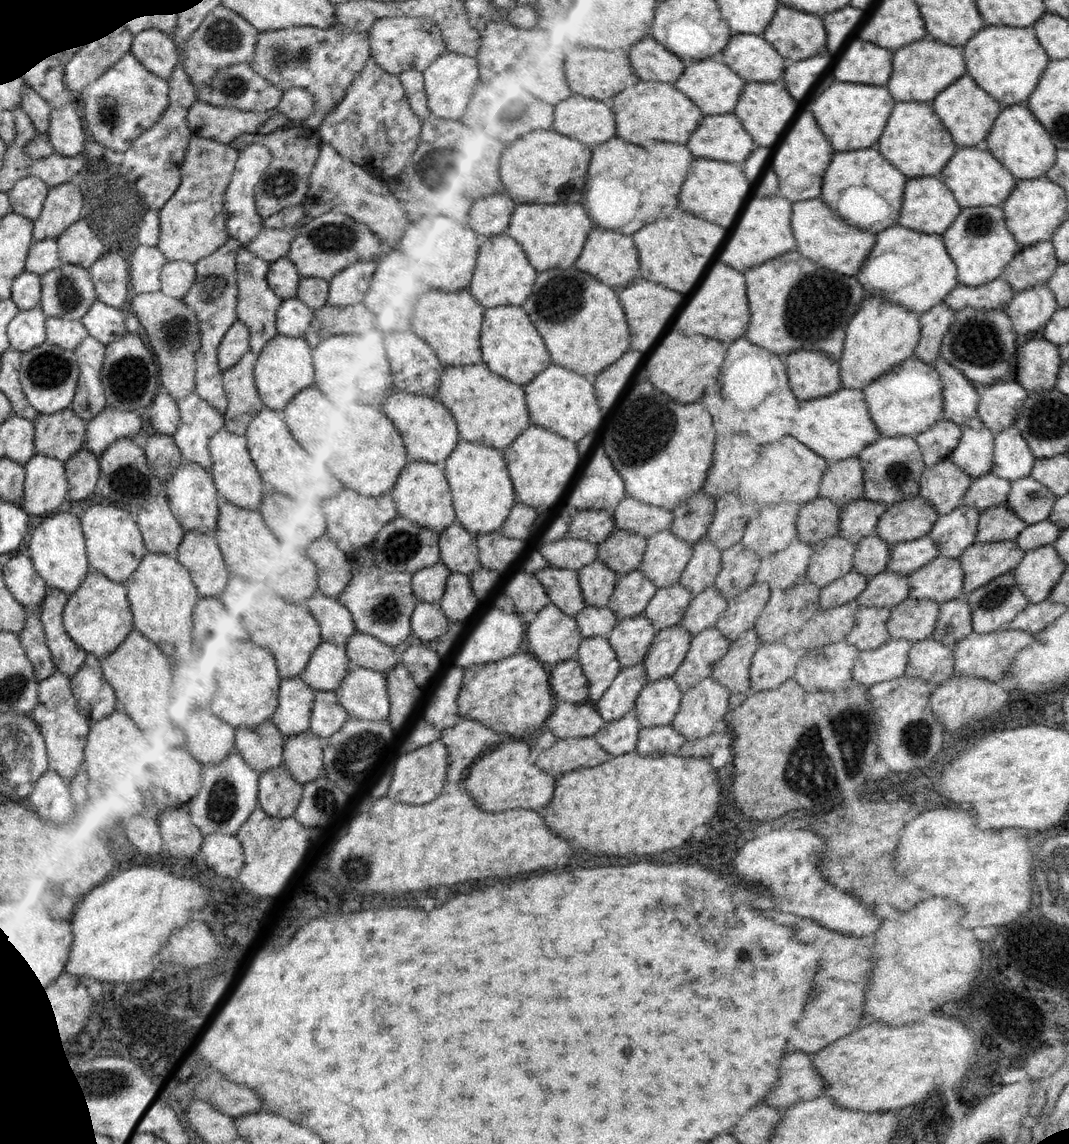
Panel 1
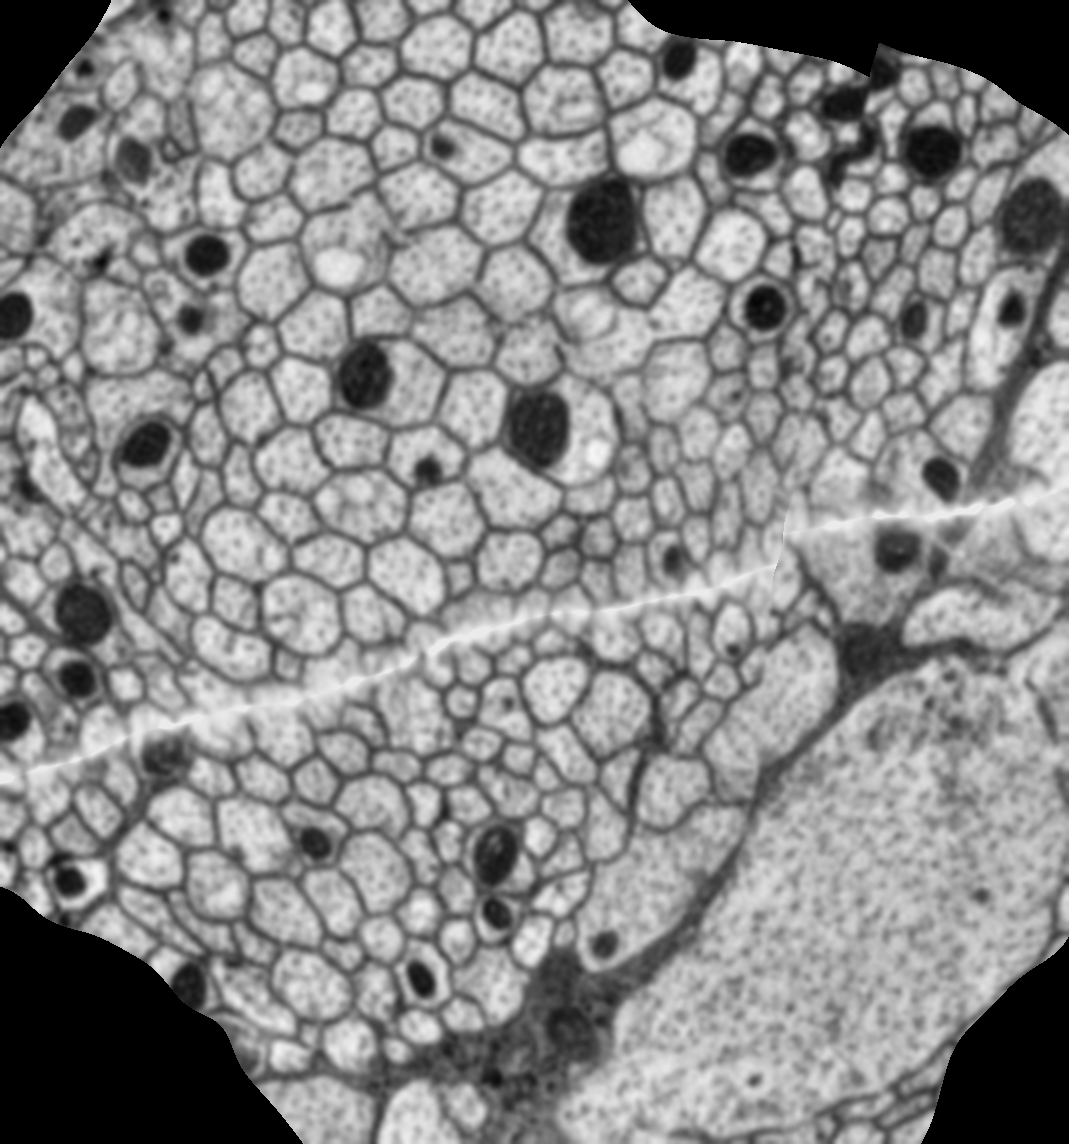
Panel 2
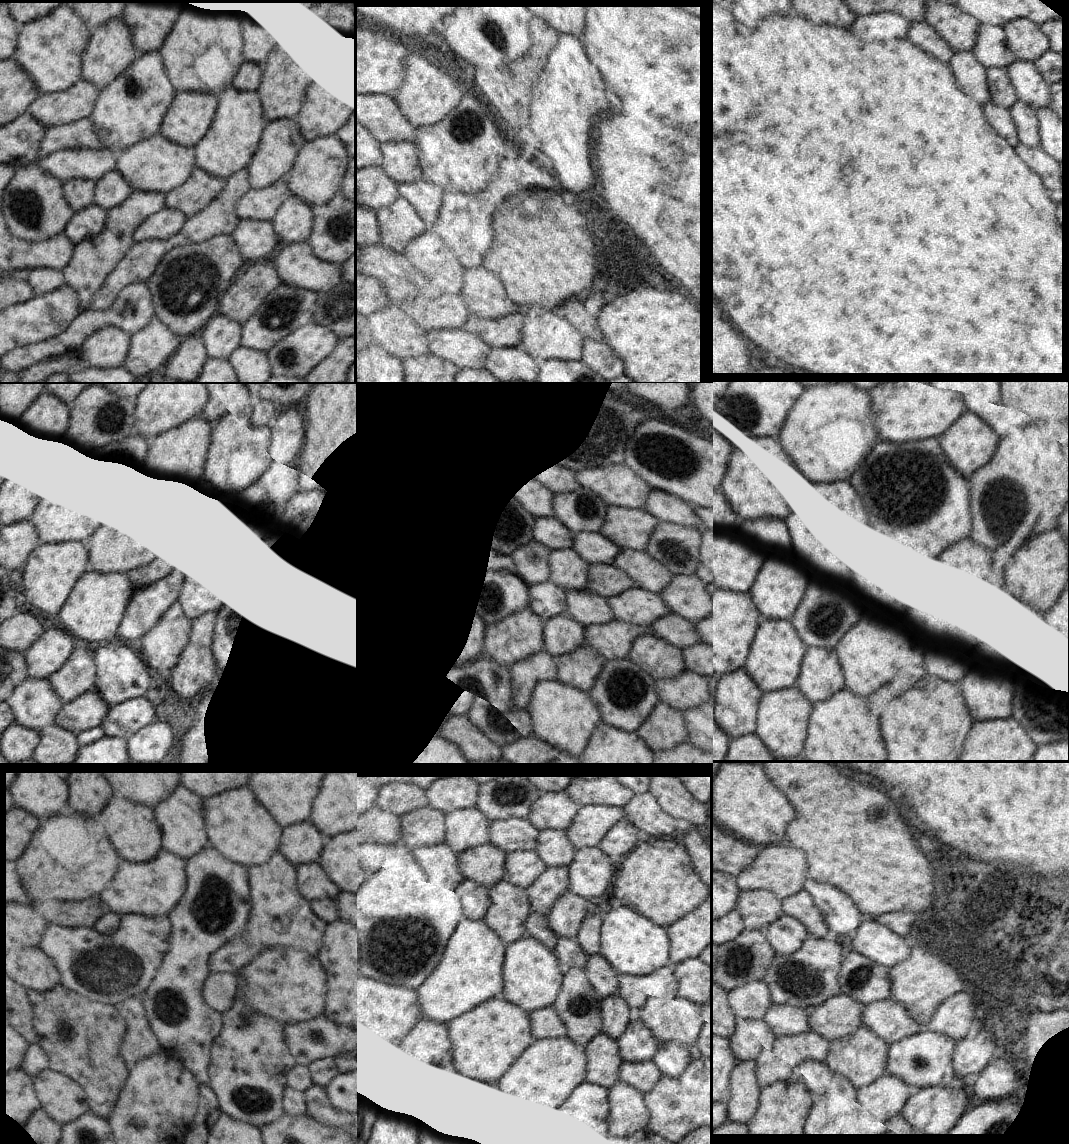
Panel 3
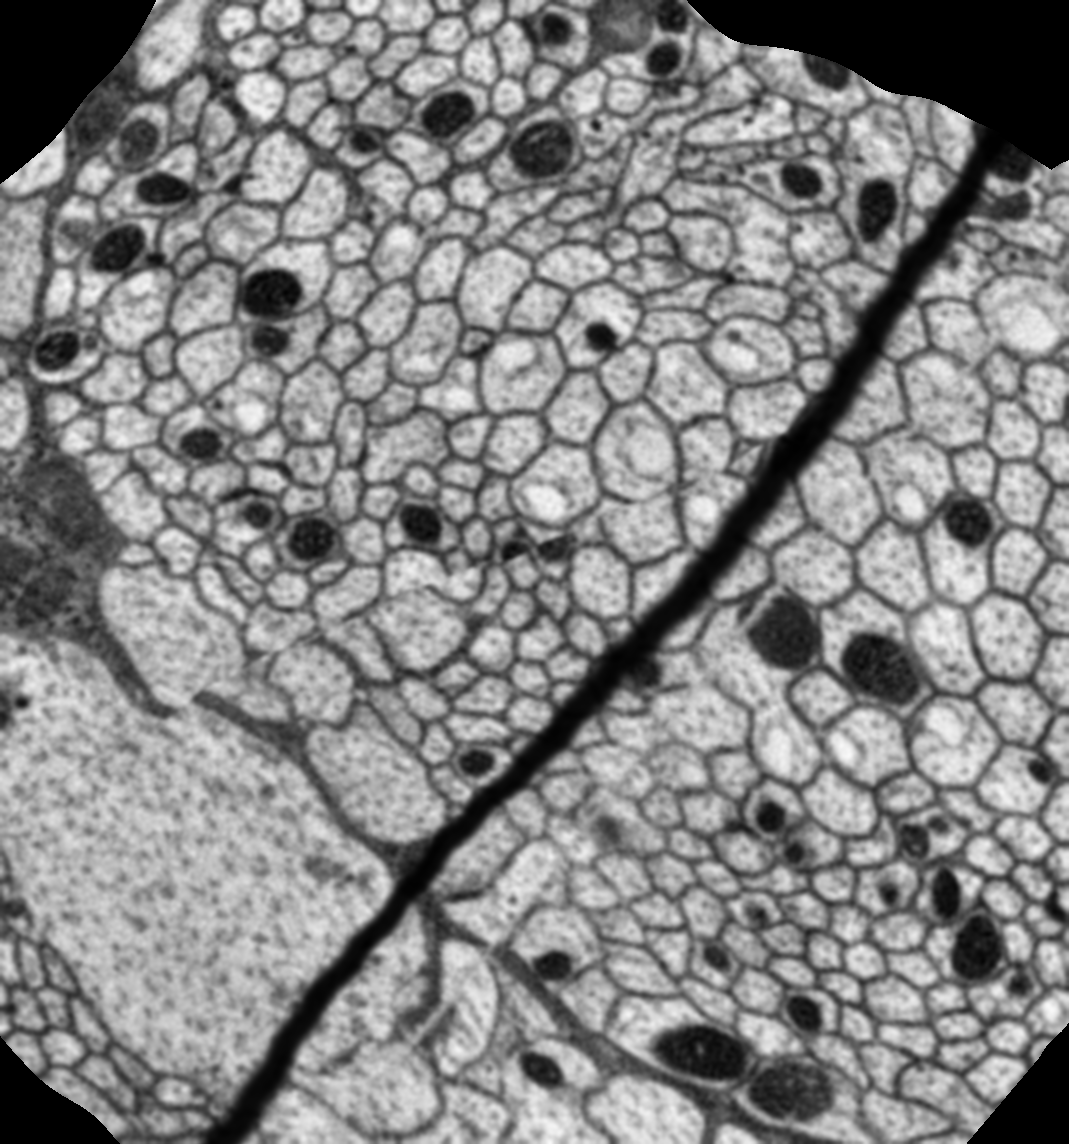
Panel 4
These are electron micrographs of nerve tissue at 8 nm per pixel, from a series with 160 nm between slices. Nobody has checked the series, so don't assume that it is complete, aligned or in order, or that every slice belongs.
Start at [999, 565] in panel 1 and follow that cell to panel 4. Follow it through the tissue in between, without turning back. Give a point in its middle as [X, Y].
[748, 947]

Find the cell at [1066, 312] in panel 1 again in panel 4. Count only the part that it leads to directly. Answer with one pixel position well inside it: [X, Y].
[1007, 900]

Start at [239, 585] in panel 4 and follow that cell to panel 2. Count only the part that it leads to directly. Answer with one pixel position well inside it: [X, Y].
[566, 857]

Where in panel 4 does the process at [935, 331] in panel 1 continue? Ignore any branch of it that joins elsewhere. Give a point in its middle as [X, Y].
[903, 794]

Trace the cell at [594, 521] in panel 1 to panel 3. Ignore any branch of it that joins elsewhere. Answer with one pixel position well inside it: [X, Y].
[507, 920]

